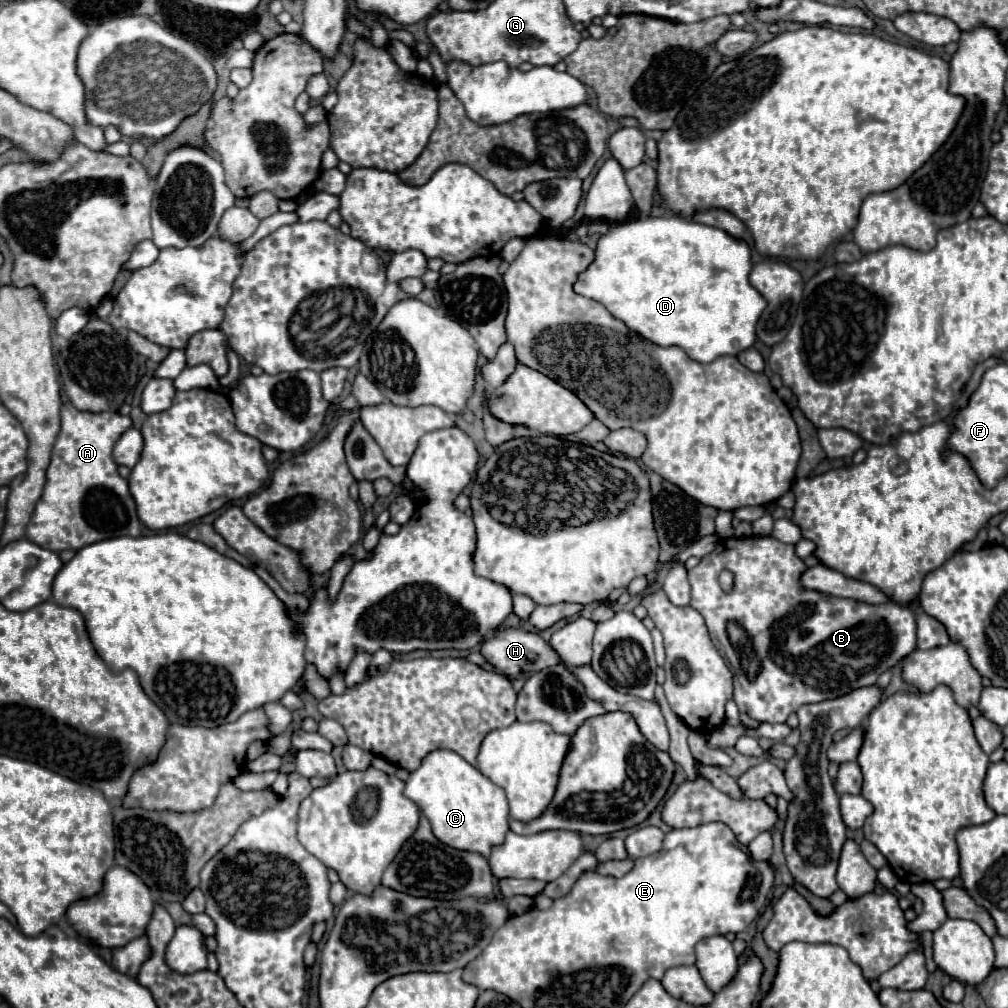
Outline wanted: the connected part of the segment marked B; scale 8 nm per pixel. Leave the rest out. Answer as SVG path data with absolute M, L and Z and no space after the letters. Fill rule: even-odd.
M753 535L721 539L717 547L689 571L691 607L703 615L713 645L733 671L733 699L741 713L759 723L785 723L801 705L835 699L853 689L873 685L883 671L897 665L915 649L915 617L909 607L895 603L869 605L855 599L837 599L819 591L807 591L799 585L799 575L805 569L793 545L781 543L775 537ZM723 569L733 573L731 591L723 591L719 585L719 573ZM785 621L791 621L791 625L785 627ZM731 627L741 627L745 637L733 641Z

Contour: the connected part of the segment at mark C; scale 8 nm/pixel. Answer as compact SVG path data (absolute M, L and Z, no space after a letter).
M431 751L423 759L421 767L405 781L405 795L421 807L423 815L431 823L433 835L437 835L437 839L449 847L479 853L489 859L489 851L497 843L505 841L509 831L509 807L505 791L481 775L477 767L469 765L455 751Z

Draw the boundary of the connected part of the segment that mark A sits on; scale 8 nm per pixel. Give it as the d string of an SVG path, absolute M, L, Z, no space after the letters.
M71 403L61 407L61 433L53 447L53 457L47 469L47 483L45 483L43 495L37 501L37 507L27 525L25 537L29 541L57 553L65 549L77 551L85 545L91 545L95 541L109 539L109 537L119 537L119 535L139 537L141 535L141 523L135 511L135 501L129 493L127 481L119 475L117 463L113 459L113 445L121 437L121 433L127 431L129 427L131 427L131 419L119 413L79 411Z

